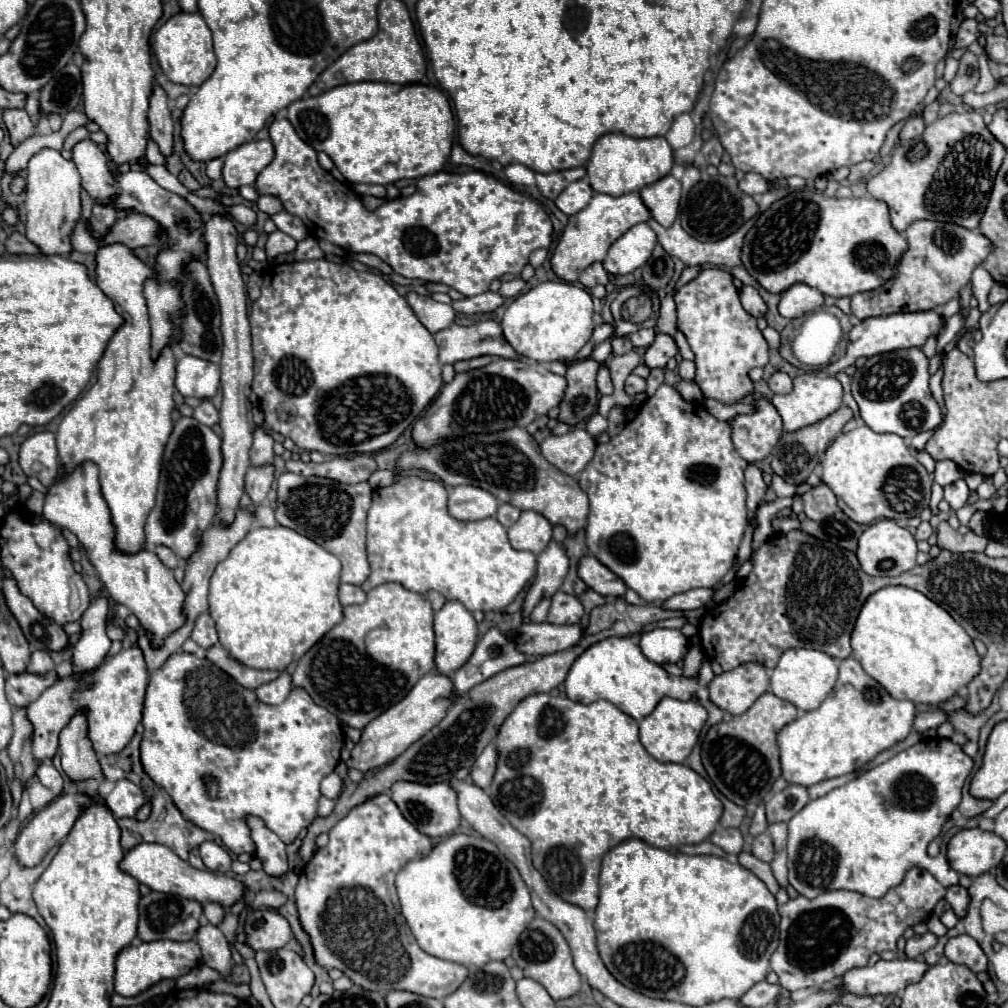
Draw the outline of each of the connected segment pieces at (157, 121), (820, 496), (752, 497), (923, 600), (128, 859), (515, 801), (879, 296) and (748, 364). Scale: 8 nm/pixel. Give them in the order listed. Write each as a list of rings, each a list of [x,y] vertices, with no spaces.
[[[154,84],[152,96],[150,96],[150,108],[148,108],[148,124],[150,124],[150,136],[160,146],[160,152],[164,156],[172,154],[172,118],[170,118],[170,100],[166,92]]]
[[[820,482],[814,490],[806,492],[802,496],[802,502],[804,502],[804,512],[806,512],[806,516],[810,520],[828,518],[828,516],[832,516],[838,510],[836,496],[824,482]]]
[[[748,464],[748,468],[744,470],[744,486],[746,486],[746,492],[748,492],[748,514],[754,516],[754,510],[758,508],[760,500],[764,498],[766,494],[766,484],[762,480],[762,472],[758,466],[754,464]]]
[[[886,586],[864,602],[852,630],[852,656],[890,696],[938,706],[980,672],[980,656],[966,630],[936,602],[908,586]]]
[[[146,842],[138,844],[136,848],[126,852],[120,866],[122,866],[124,872],[128,872],[138,882],[150,886],[156,892],[176,894],[176,896],[190,898],[190,900],[196,900],[196,902],[206,902],[208,900],[208,902],[216,902],[224,908],[230,908],[236,902],[240,902],[246,894],[246,886],[240,880],[230,878],[226,874],[210,872],[210,870],[196,870],[188,862],[178,858],[168,846],[162,846],[162,844],[146,844]]]
[[[532,694],[504,720],[496,736],[496,746],[500,758],[490,786],[490,798],[504,818],[534,844],[532,862],[544,874],[550,888],[562,900],[578,904],[584,910],[594,910],[598,904],[598,860],[610,848],[628,838],[640,838],[656,848],[698,844],[714,832],[724,812],[708,780],[686,764],[660,764],[640,744],[638,722],[608,700],[596,700],[584,706],[568,698]]]
[[[916,220],[904,234],[908,250],[904,252],[894,278],[872,292],[852,296],[852,314],[856,318],[866,320],[870,316],[888,316],[894,312],[936,310],[950,302],[958,290],[970,282],[972,270],[994,250],[992,242],[984,234],[952,222]]]
[[[702,270],[692,282],[676,294],[678,328],[686,334],[692,352],[696,354],[696,378],[704,398],[724,404],[734,404],[754,390],[748,378],[750,368],[768,364],[768,344],[756,328],[756,318],[750,316],[738,298],[732,276],[724,270]]]

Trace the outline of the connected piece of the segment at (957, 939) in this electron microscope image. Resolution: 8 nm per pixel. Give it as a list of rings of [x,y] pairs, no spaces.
[[[968,934],[962,936],[954,936],[946,942],[946,952],[944,956],[956,964],[964,964],[968,966],[972,972],[982,972],[988,966],[986,954],[982,952],[982,948],[978,946],[978,942],[974,938],[970,938]]]

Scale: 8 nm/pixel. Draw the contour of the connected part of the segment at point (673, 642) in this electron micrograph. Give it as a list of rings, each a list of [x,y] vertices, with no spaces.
[[[654,628],[642,634],[642,652],[656,664],[674,664],[688,652],[688,638],[680,630]]]

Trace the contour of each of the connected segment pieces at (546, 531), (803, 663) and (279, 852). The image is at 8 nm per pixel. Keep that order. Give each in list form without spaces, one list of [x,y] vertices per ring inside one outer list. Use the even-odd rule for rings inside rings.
[[[524,510],[514,526],[508,528],[510,544],[516,550],[540,554],[552,538],[552,524],[534,510]]]
[[[790,648],[782,654],[778,660],[778,666],[770,672],[770,690],[782,698],[792,702],[798,710],[808,712],[822,704],[822,700],[830,694],[838,678],[838,664],[832,656],[820,652],[820,650],[808,650],[808,648]]]
[[[250,816],[248,824],[252,830],[252,840],[256,844],[256,858],[262,862],[264,872],[274,878],[284,878],[290,872],[286,844],[274,836],[274,832],[270,832],[256,816]]]

